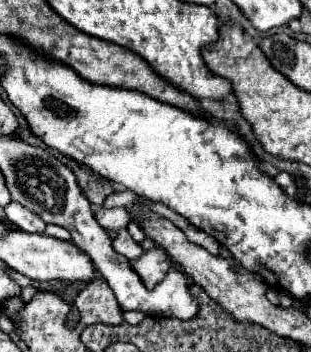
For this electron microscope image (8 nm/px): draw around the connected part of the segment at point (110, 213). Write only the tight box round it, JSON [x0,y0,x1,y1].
[95,208,131,232]

